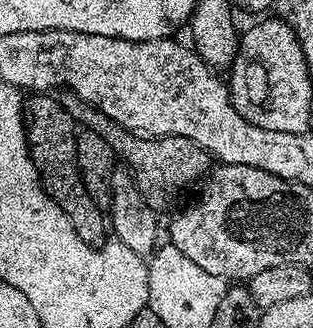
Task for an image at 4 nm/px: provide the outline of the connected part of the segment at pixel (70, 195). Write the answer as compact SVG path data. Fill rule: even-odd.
M36 94L29 97L24 112L27 119L26 139L30 145L30 155L37 165L38 175L46 193L66 213L68 220L72 220L76 236L80 236L80 240L84 240L89 246L97 247L98 241L102 238L102 229L107 229L108 218L89 196L80 176L76 160L77 123L64 108L61 108L57 97L50 94Z

